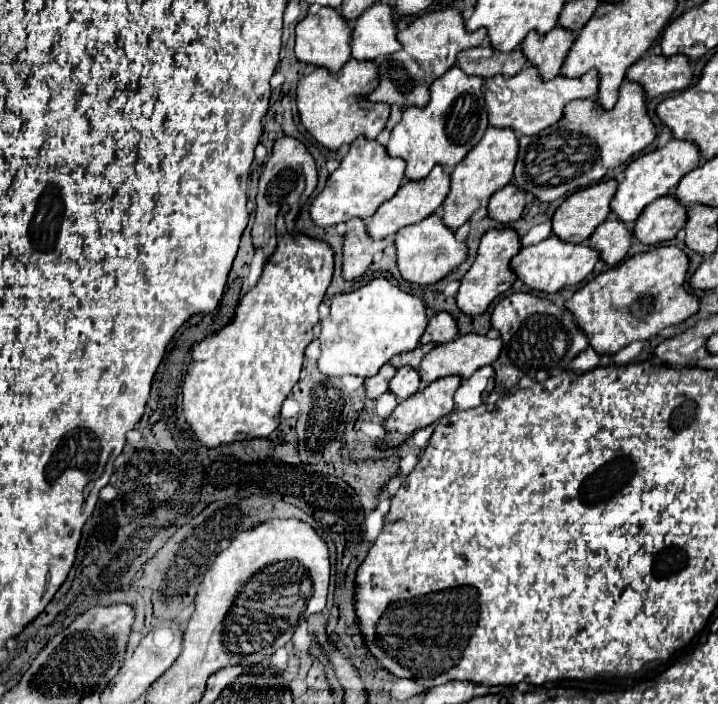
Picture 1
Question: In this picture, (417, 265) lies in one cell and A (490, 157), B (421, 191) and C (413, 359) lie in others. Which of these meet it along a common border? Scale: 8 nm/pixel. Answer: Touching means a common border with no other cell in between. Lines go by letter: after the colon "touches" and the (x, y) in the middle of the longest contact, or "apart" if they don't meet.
A: touches (445, 223)
B: touches (416, 222)
C: apart

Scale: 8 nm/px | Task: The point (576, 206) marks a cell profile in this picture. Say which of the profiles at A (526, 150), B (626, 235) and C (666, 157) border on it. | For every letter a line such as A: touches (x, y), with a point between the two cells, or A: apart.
A: touches (585, 187)
B: touches (598, 225)
C: touches (612, 199)

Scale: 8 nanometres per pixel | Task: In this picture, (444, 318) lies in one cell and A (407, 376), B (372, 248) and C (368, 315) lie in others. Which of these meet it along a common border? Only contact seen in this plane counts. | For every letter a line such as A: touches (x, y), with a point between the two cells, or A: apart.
A: apart
B: apart
C: touches (424, 331)

